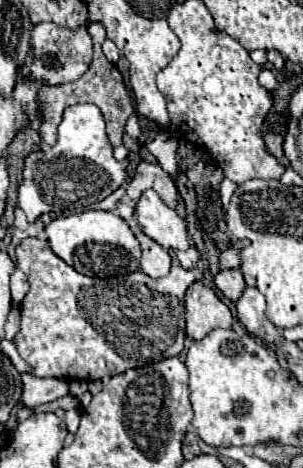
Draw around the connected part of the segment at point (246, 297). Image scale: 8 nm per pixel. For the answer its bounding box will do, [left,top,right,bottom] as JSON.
[237,288,265,334]

